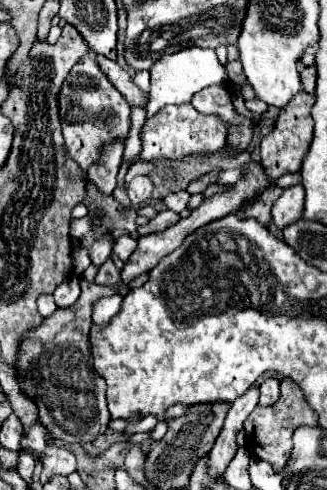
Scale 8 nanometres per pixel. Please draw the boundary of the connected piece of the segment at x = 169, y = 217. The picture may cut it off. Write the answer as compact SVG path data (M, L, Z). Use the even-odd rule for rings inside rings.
M163 210L163 212L155 214L155 218L151 218L145 226L139 226L137 232L139 232L139 236L147 236L147 234L153 234L153 232L163 232L169 226L173 226L177 220L179 220L179 214L177 212Z

